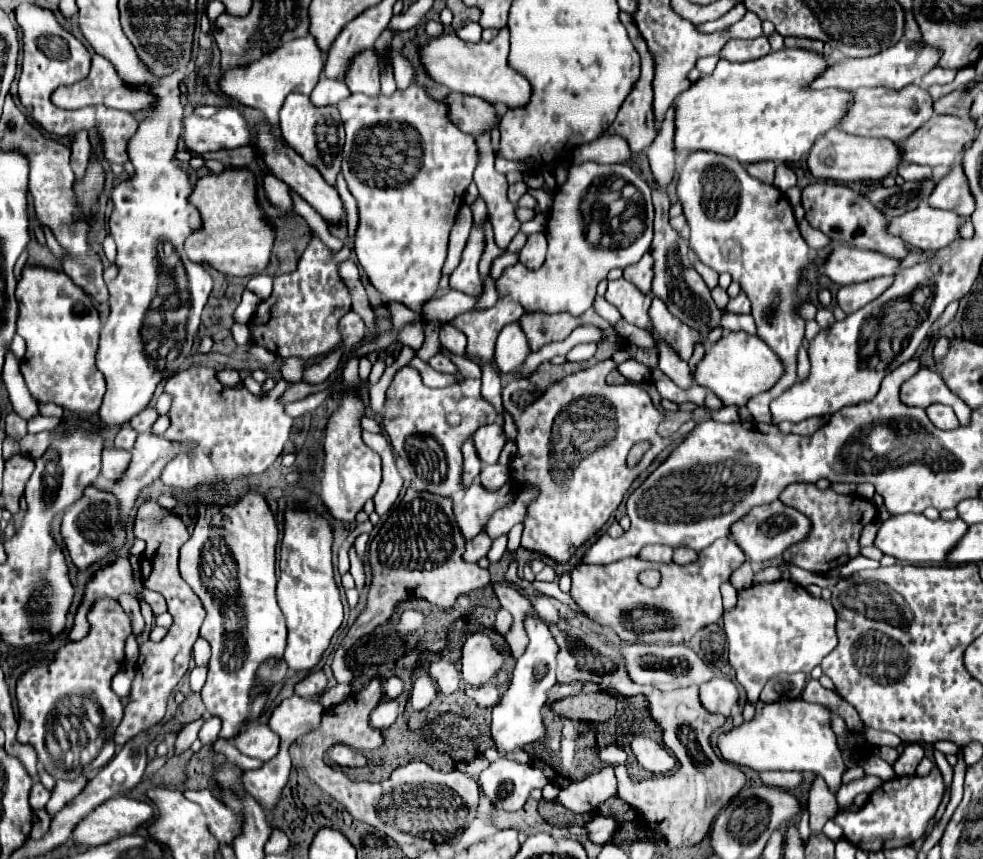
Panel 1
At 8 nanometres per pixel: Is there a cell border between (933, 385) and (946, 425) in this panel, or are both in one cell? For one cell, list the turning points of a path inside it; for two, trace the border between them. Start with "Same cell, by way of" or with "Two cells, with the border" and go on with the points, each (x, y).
Two cells, with the border (926, 410), (931, 405), (934, 404), (943, 404), (951, 406), (954, 409), (954, 412), (957, 414), (960, 426)

